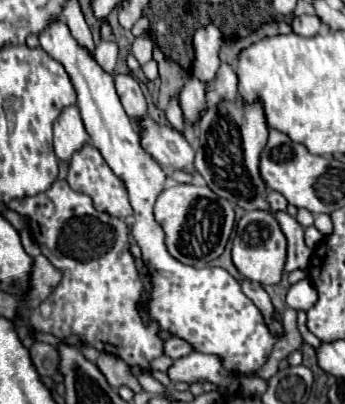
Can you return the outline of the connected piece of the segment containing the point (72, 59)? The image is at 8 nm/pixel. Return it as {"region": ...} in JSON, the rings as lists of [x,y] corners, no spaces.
{"region":[[[54,19],[40,35],[40,47],[56,61],[60,61],[64,65],[64,69],[68,71],[70,79],[72,79],[72,85],[78,93],[78,109],[80,109],[80,115],[82,115],[82,121],[84,121],[84,127],[92,139],[92,145],[102,153],[104,161],[108,163],[108,167],[122,179],[126,191],[128,191],[128,197],[130,197],[130,203],[132,203],[132,209],[134,209],[134,225],[132,225],[132,237],[136,239],[136,243],[140,245],[142,249],[142,257],[150,269],[150,279],[152,279],[152,295],[150,295],[150,305],[148,305],[148,311],[150,311],[150,319],[154,319],[164,331],[170,331],[174,333],[176,337],[182,337],[186,339],[196,351],[202,351],[202,353],[214,353],[214,355],[220,355],[224,359],[224,365],[226,369],[230,369],[232,373],[236,375],[252,375],[256,369],[260,369],[264,365],[264,361],[268,359],[270,355],[270,349],[276,341],[276,337],[268,331],[266,323],[264,323],[264,317],[262,313],[258,311],[258,307],[242,293],[242,287],[240,283],[222,267],[204,267],[204,269],[194,269],[190,265],[184,265],[180,261],[176,261],[168,251],[166,251],[166,245],[164,245],[164,231],[162,227],[156,223],[154,219],[154,203],[156,203],[156,197],[158,193],[164,189],[164,181],[166,181],[166,173],[164,169],[160,167],[160,163],[154,163],[154,159],[150,159],[150,155],[146,155],[146,151],[142,151],[142,145],[138,143],[138,131],[134,129],[132,121],[128,119],[126,111],[122,111],[122,103],[118,99],[118,93],[114,91],[114,79],[112,75],[104,73],[100,69],[100,65],[92,59],[92,55],[88,51],[84,51],[76,41],[74,37],[70,35],[68,27],[64,21],[60,19]]]}

